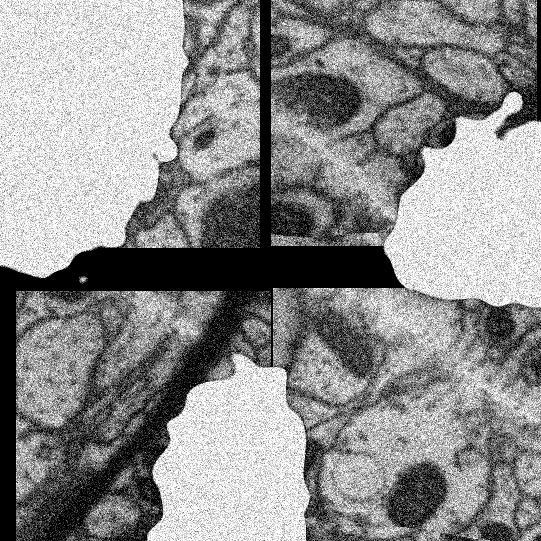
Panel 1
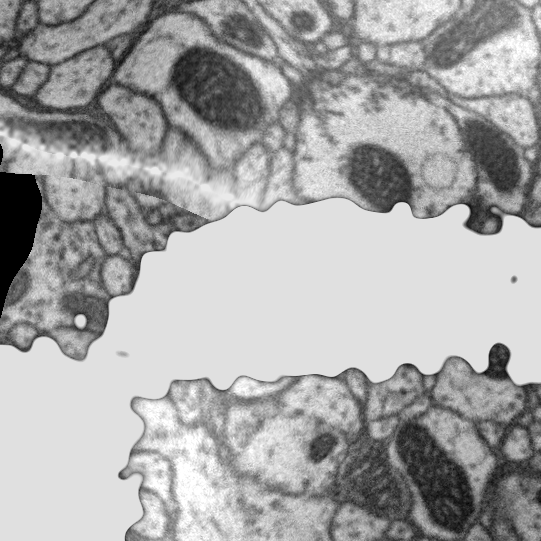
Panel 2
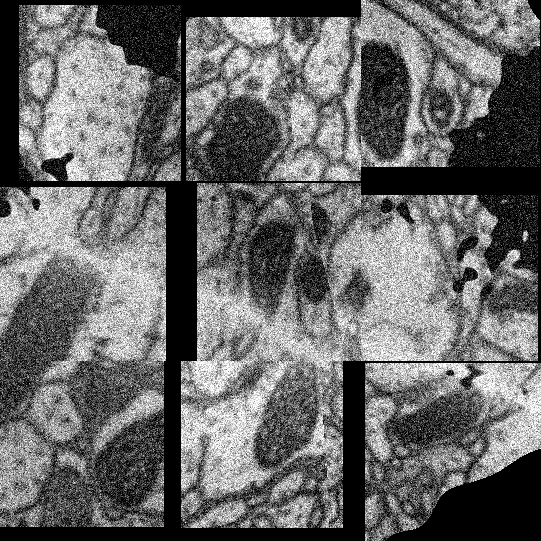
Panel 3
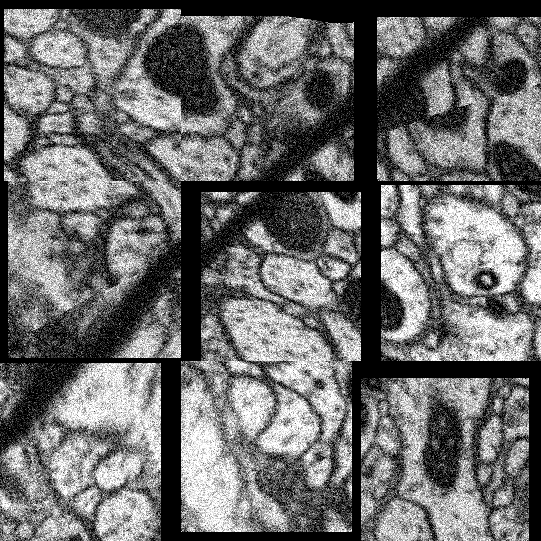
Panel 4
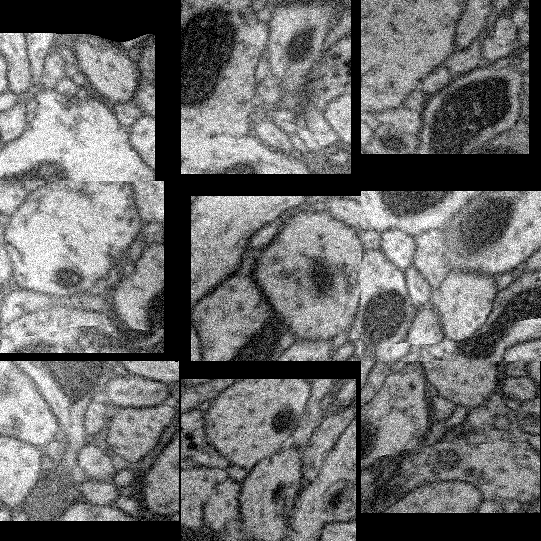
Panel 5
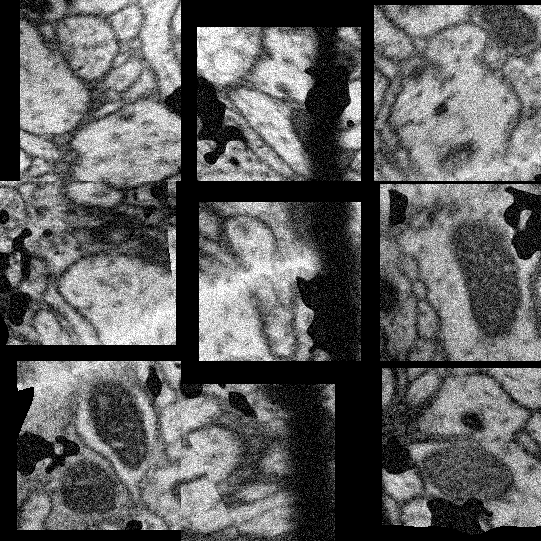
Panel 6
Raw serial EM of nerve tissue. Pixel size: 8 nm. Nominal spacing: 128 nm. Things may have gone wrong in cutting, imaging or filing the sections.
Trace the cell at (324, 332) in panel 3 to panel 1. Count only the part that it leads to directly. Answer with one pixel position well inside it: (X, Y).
(492, 530)

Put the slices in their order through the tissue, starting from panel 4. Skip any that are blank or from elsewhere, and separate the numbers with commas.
4, 6, 5, 3, 1, 2

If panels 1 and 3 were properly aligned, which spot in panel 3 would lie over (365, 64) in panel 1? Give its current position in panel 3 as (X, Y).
(393, 9)

